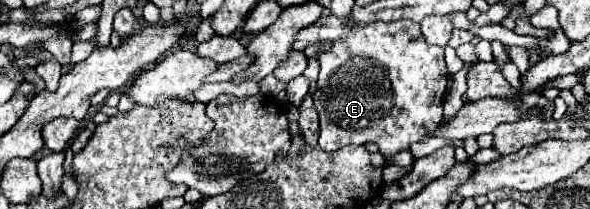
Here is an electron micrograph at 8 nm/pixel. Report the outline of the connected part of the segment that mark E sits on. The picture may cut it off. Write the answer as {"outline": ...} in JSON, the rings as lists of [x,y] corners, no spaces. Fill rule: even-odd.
{"outline":[[[371,23],[337,39],[329,53],[319,55],[319,63],[321,71],[313,99],[319,113],[319,147],[323,151],[337,151],[345,145],[375,143],[381,155],[395,155],[399,151],[409,151],[413,143],[423,141],[437,131],[443,117],[443,95],[447,91],[449,73],[443,61],[443,47],[429,45],[421,35],[419,23]]]}

